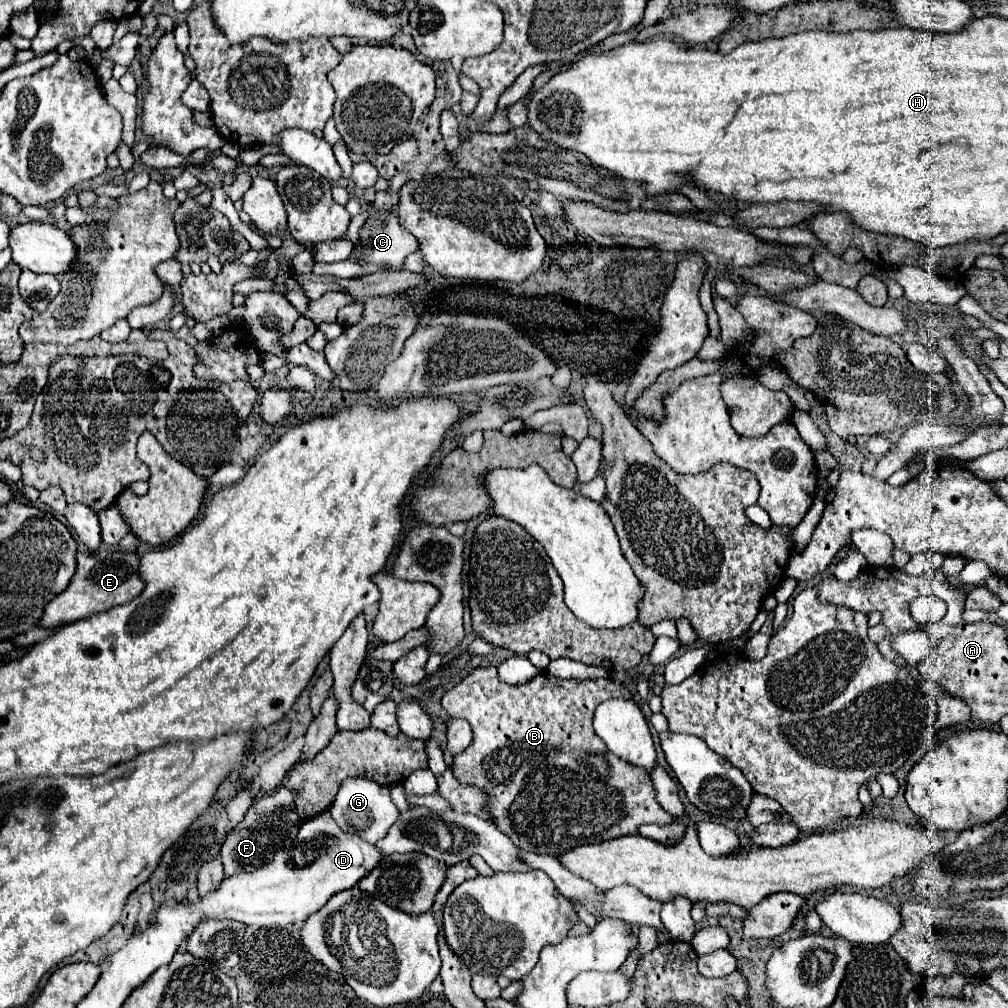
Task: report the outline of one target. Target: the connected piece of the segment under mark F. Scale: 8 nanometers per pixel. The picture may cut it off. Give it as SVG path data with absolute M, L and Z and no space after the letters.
M278 787L272 795L258 799L246 813L246 817L242 819L242 823L238 823L226 837L224 845L222 845L222 865L224 865L224 873L230 877L234 873L242 873L242 869L246 871L256 871L266 867L266 861L270 861L270 857L274 857L274 853L286 845L290 845L290 841L294 841L298 829L302 825L302 819L298 817L296 809L294 809L294 791L286 789L286 787Z

